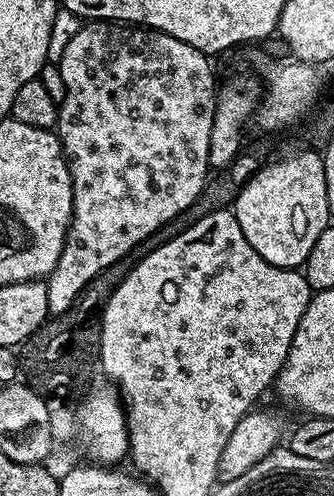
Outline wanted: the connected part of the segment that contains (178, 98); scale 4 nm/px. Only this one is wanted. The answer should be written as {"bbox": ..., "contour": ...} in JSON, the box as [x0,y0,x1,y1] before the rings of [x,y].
{"bbox":[45,22,217,317],"contour":[[[87,22],[73,34],[69,46],[65,46],[65,54],[58,60],[61,78],[65,78],[65,98],[59,105],[59,122],[57,131],[63,153],[69,166],[69,174],[73,182],[73,214],[71,225],[65,238],[65,246],[61,256],[57,258],[57,266],[53,266],[51,273],[45,277],[47,285],[47,311],[52,317],[65,314],[69,306],[77,297],[82,295],[84,289],[90,285],[97,274],[101,274],[118,260],[126,260],[131,251],[142,240],[150,241],[162,224],[168,224],[174,216],[181,214],[198,198],[201,190],[207,185],[209,179],[209,136],[214,124],[214,110],[216,105],[217,80],[211,73],[211,64],[206,55],[198,52],[193,46],[181,42],[164,32],[156,32],[142,26],[128,26],[122,22]]]}

